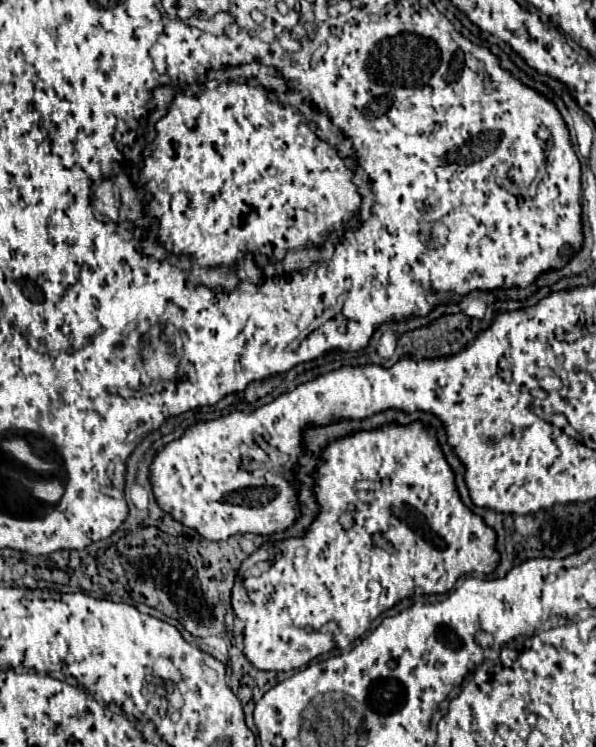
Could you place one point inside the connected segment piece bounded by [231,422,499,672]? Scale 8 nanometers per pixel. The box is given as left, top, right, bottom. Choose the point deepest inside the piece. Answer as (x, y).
(410, 530)

